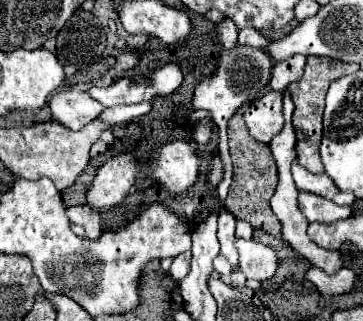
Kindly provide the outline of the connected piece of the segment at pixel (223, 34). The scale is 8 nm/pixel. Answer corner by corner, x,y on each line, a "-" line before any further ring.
222,20
218,24
218,38
222,42
222,48
234,48
236,36
238,36
238,28
236,24
232,24
232,20

